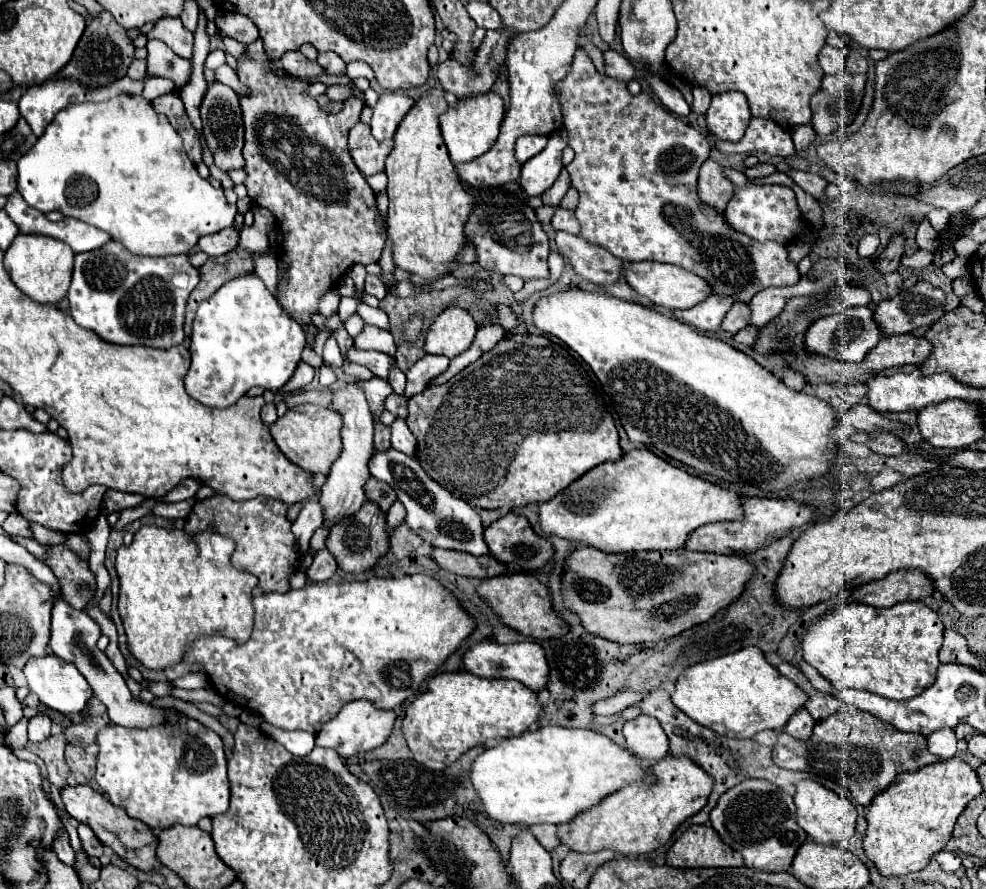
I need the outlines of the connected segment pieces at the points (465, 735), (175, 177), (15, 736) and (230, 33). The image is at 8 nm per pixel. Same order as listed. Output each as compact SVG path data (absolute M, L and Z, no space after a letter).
M466 670L442 672L430 678L428 690L406 706L404 738L414 758L430 770L444 770L466 750L526 732L540 718L536 694L516 680L488 680Z
M130 94L98 104L84 102L68 106L56 114L44 136L40 136L18 162L18 192L32 208L44 214L58 210L98 226L106 230L112 240L122 242L130 252L140 256L190 252L202 236L236 224L236 206L228 206L224 190L214 188L198 174L168 118L156 114L142 96Z
M22 718L16 726L10 728L10 732L6 734L6 746L10 750L16 750L18 746L24 746L28 742L28 734L26 734L26 726L28 726L28 718Z
M218 12L214 22L216 22L220 36L228 36L232 40L242 40L246 44L250 44L252 40L258 38L258 30L256 30L254 22L250 22L244 14Z

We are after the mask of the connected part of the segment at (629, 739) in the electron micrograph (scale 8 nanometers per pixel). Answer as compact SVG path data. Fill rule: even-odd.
M640 714L638 718L624 722L624 736L628 750L640 760L652 762L668 754L668 736L664 734L660 722L652 716Z

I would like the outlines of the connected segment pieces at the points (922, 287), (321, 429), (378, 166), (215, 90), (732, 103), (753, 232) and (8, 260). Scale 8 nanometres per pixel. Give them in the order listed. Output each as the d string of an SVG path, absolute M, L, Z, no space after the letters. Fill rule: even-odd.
M918 280L912 288L902 290L894 298L880 300L874 308L874 322L882 334L898 336L898 334L908 334L920 326L930 326L938 322L942 314L944 314L944 292L940 288L934 288L926 280Z
M300 404L300 406L290 408L284 416L280 416L270 426L270 432L278 448L284 452L284 456L292 460L296 466L312 474L328 474L330 466L342 452L340 428L342 428L342 418L334 410L320 408L314 404Z
M358 122L350 130L348 150L350 150L350 156L354 158L354 164L358 166L358 170L364 176L372 176L372 174L384 172L384 162L386 162L388 154L392 152L392 148L394 148L392 140L378 142L370 134L370 126L364 124L364 122Z
M212 82L208 86L208 92L202 100L200 106L200 116L204 122L204 136L208 140L208 146L214 154L216 166L220 170L230 170L230 168L242 168L244 158L242 158L242 142L244 142L244 122L242 122L242 110L240 110L240 100L236 92L230 86L224 86L222 82Z
M724 92L712 96L712 104L706 112L706 124L710 132L728 142L738 142L750 124L748 100L742 92Z
M736 186L732 198L726 204L724 220L730 228L740 230L742 234L748 234L750 238L756 238L758 242L774 240L778 244L792 244L798 238L800 228L804 226L804 216L798 208L796 194L788 186Z
M20 234L4 252L4 266L12 282L38 304L58 304L70 286L74 252L68 244L40 234Z

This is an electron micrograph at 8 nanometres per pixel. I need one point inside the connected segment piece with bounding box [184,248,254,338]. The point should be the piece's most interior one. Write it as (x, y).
(219, 269)

